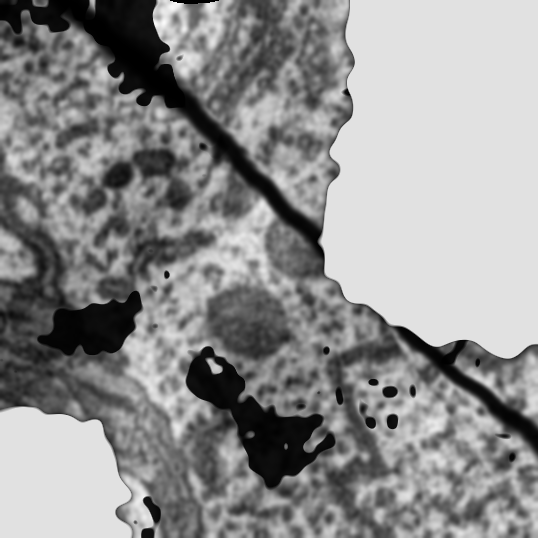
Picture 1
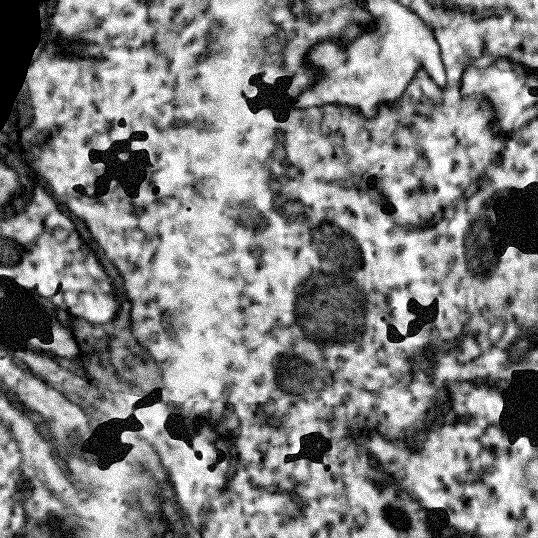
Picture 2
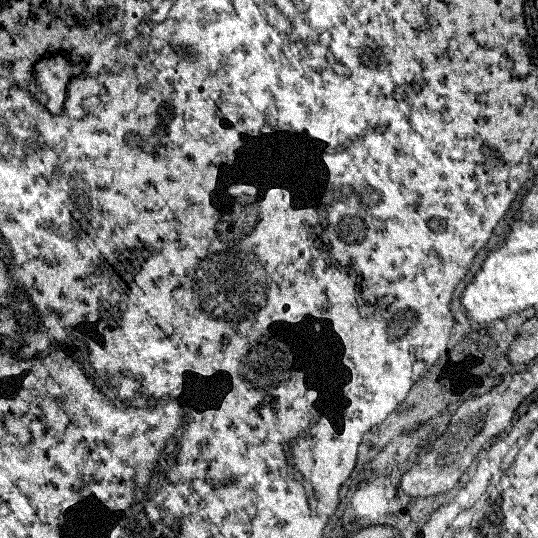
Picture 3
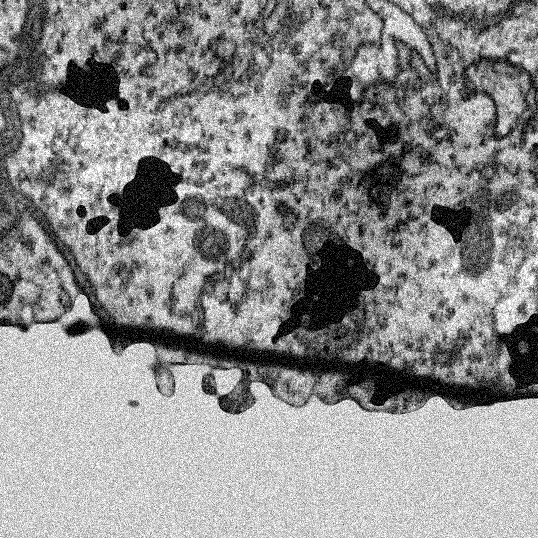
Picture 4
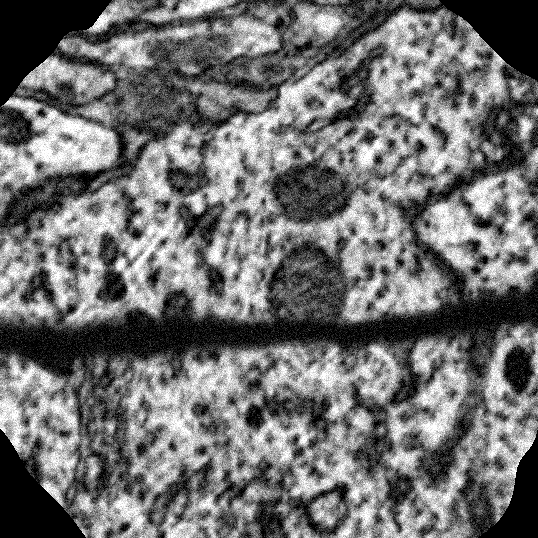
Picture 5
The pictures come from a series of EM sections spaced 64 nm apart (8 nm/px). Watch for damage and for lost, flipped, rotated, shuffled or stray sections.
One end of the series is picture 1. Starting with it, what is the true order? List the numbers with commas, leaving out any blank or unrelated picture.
1, 5, 3, 4, 2

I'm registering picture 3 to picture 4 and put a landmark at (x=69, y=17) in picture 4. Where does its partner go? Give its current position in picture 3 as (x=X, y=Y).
(x=487, y=2)

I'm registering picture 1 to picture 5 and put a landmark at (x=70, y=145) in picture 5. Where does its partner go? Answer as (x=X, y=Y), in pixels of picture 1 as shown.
(x=9, y=253)

